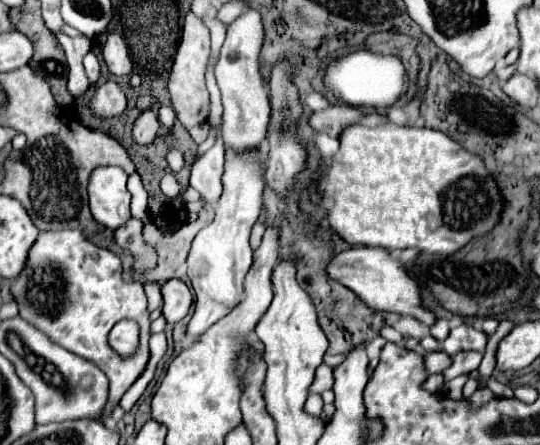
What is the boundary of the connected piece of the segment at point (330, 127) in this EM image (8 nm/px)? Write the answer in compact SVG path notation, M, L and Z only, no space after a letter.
M335 105L325 113L323 111L313 113L311 125L321 133L329 133L331 137L339 139L341 131L345 127L351 127L351 125L359 123L361 117L363 117L363 113L355 107L351 107L351 105Z

